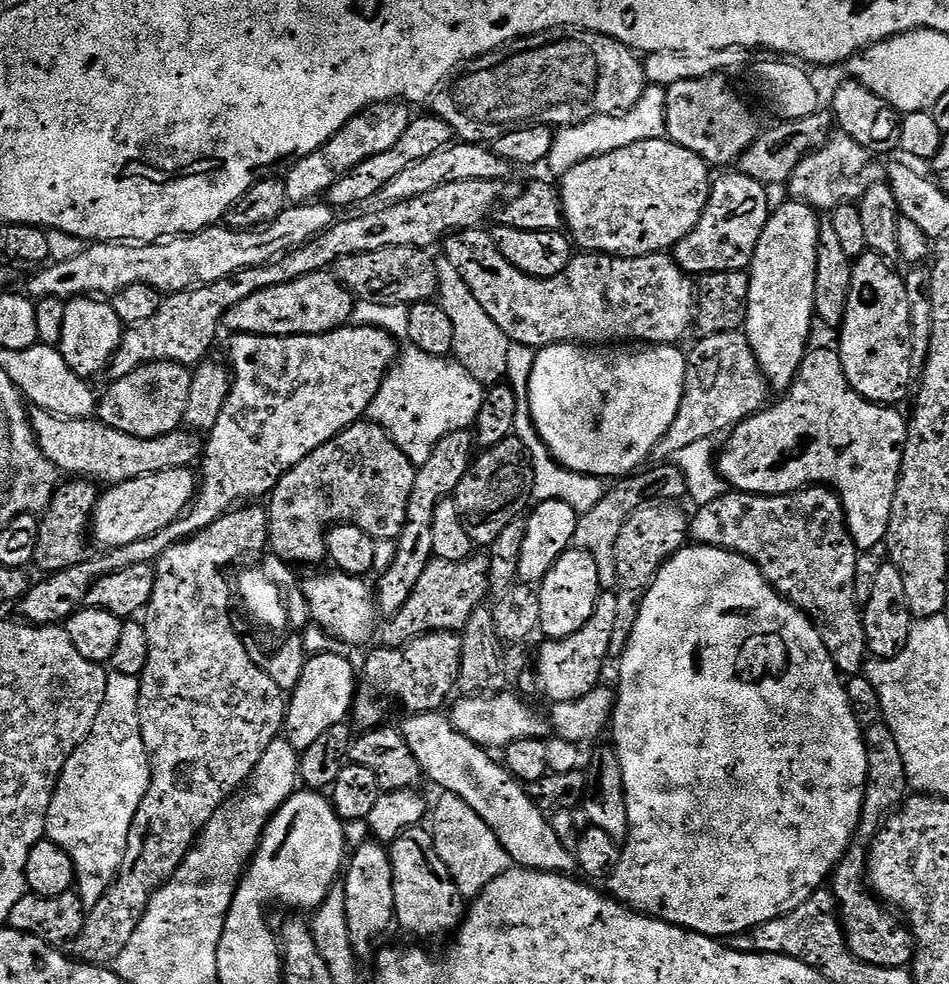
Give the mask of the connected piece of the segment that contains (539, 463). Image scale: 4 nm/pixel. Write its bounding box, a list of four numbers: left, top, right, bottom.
[506,350,606,514]

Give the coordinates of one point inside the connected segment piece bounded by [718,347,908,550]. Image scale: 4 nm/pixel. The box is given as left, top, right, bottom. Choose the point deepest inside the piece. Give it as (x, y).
(821, 433)

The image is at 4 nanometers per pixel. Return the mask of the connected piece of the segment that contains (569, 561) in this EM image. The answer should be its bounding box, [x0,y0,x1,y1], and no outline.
[538,546,601,640]

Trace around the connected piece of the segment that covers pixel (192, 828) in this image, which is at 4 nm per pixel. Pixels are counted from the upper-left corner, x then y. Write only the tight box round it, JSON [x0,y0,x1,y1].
[74,506,286,966]

